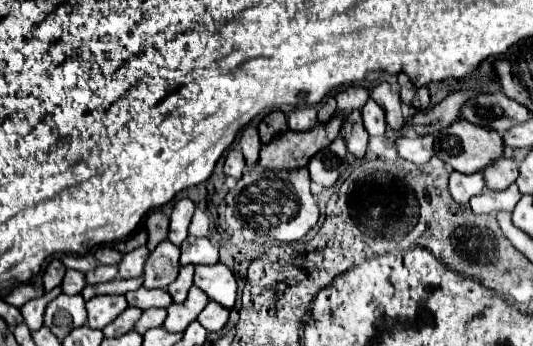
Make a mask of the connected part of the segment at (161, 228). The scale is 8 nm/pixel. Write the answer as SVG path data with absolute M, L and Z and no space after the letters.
M153 211L147 217L147 229L149 229L147 247L149 247L149 251L153 251L157 247L157 243L165 241L169 235L169 217L163 211Z

